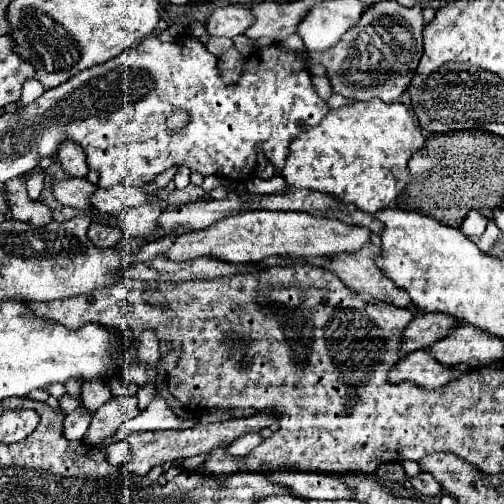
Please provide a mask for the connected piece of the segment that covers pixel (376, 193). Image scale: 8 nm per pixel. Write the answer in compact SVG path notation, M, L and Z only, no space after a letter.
M380 99L356 101L352 105L332 109L318 127L306 131L300 139L296 139L280 175L292 189L324 191L340 197L344 203L354 203L366 213L376 213L380 209L386 209L406 189L408 183L400 179L400 175L408 171L410 157L414 155L414 151L424 147L424 141L426 139L420 131L420 125L414 123L412 113L404 103L384 103Z

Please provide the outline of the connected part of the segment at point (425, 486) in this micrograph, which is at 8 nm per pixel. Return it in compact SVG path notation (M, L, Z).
M422 473L420 477L412 477L410 479L410 483L422 493L422 495L426 495L426 497L436 497L436 495L440 495L444 489L442 489L442 485L434 479L434 475L430 475L430 473Z

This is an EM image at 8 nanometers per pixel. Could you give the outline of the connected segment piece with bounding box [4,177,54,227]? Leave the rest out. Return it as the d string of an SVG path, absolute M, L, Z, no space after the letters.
M22 177L6 181L4 187L6 187L8 199L10 199L10 215L12 215L12 219L30 223L34 227L44 227L44 225L54 221L54 211L46 203L32 201L26 195L26 185L24 185Z

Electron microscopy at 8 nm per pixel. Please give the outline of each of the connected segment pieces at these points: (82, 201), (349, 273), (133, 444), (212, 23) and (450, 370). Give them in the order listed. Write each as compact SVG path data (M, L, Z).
M84 177L82 179L64 179L54 185L54 195L62 205L86 211L92 207L90 195L94 193L94 189L98 187Z
M366 245L364 251L358 251L358 255L338 255L332 259L326 269L330 269L334 275L342 279L350 289L356 293L370 295L378 301L386 301L392 289L396 287L390 277L376 265L376 257L382 251L374 245Z
M262 411L262 415L256 415L256 417L250 417L250 419L238 419L238 421L230 421L230 423L198 423L192 429L180 429L180 431L166 429L166 431L134 433L134 435L130 435L126 439L128 445L130 445L130 451L132 451L130 461L126 463L126 471L130 475L134 475L134 477L144 477L152 467L174 463L174 461L182 461L182 459L192 457L192 455L208 453L216 445L232 443L238 435L244 435L244 433L268 427L270 425L270 413L272 411Z
M220 7L208 19L210 37L228 37L234 39L244 35L244 31L254 23L254 13L248 7Z
M418 349L408 353L396 363L394 373L390 373L390 381L406 381L410 379L412 383L418 383L420 387L426 389L438 389L446 385L448 381L456 379L458 371L452 365L440 363L430 349Z

